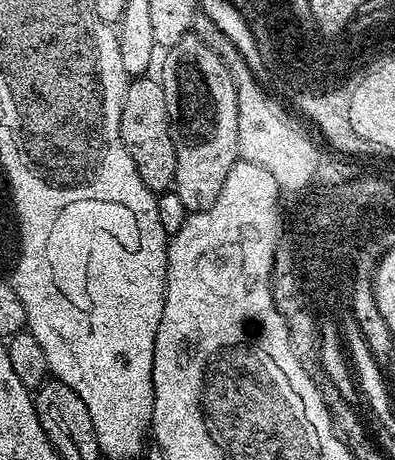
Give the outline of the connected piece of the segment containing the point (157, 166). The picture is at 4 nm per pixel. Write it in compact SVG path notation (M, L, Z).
M151 75L135 77L129 83L122 102L122 122L120 133L122 142L128 147L130 158L134 158L134 166L138 166L138 174L142 182L151 192L157 194L169 191L176 183L176 167L178 158L174 154L174 138L168 125L166 110L166 94L159 79Z

